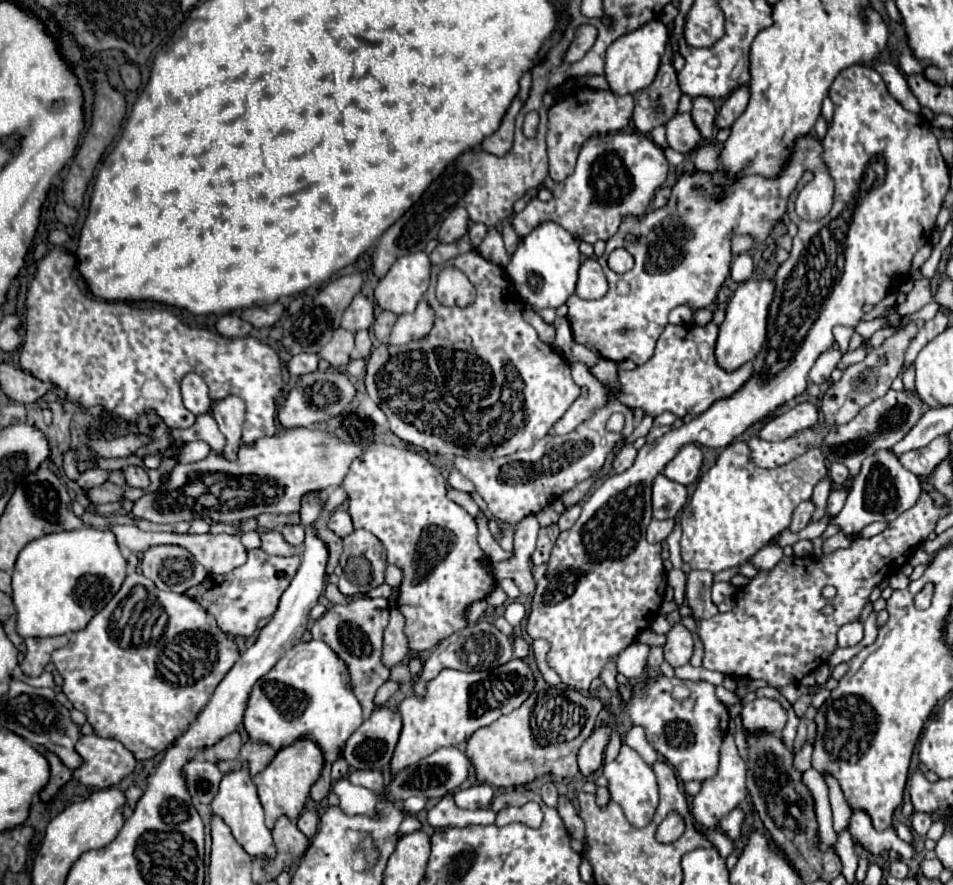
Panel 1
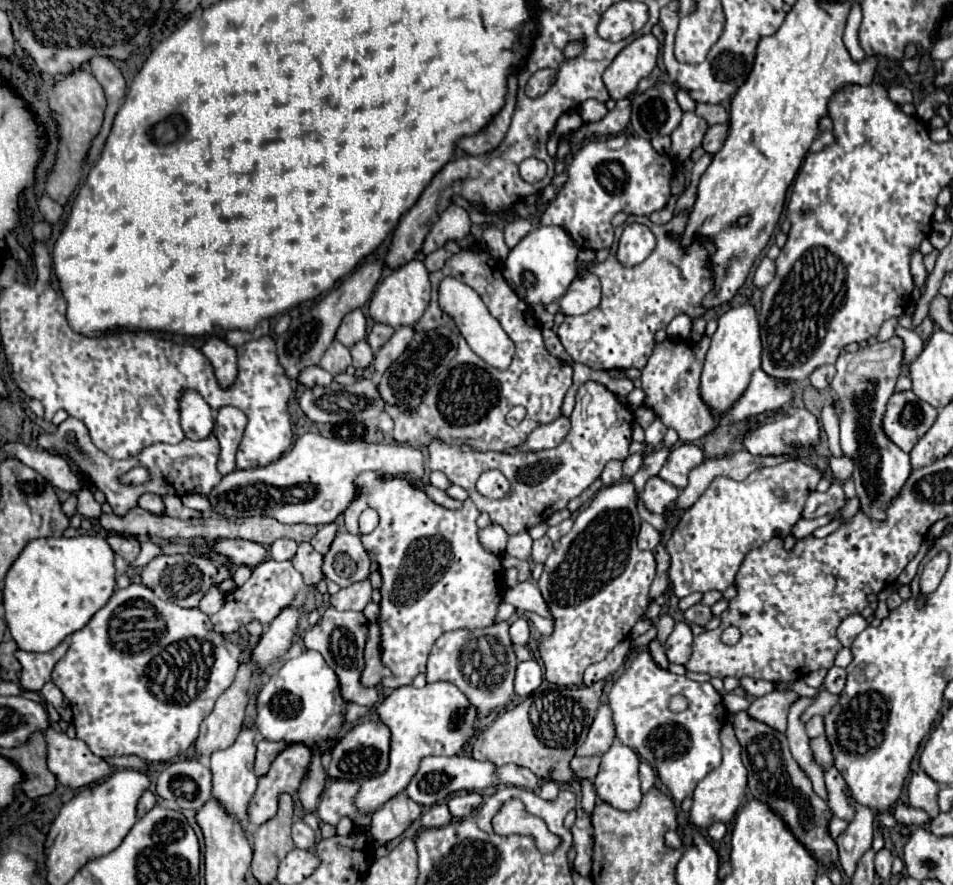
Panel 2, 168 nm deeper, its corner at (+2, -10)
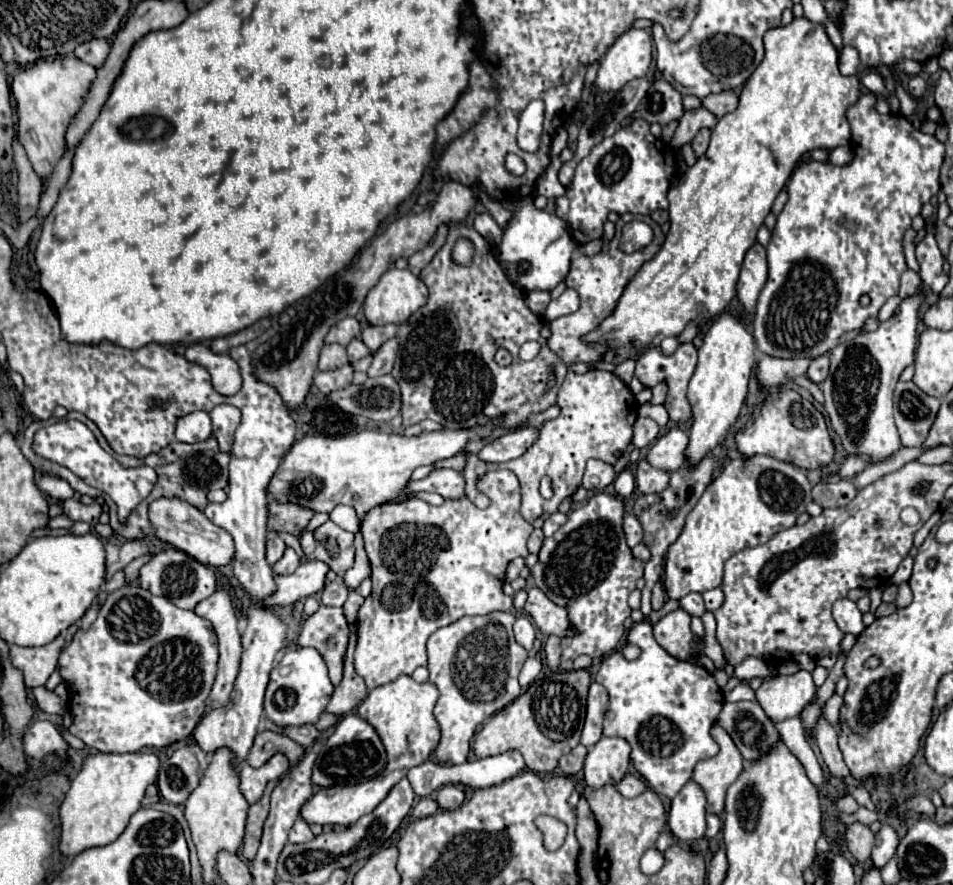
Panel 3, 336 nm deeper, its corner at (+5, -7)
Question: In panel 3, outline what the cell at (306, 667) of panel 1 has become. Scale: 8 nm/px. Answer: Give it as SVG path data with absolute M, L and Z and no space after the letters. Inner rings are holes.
M298 647L288 651L282 661L272 669L270 683L264 697L264 713L276 725L306 725L316 723L324 713L334 685L328 677L328 667L322 655L314 647Z

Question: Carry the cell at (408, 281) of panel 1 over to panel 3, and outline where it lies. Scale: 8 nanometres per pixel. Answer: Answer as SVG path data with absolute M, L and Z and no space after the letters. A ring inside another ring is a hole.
M390 267L380 281L368 291L368 297L364 301L364 313L370 325L388 325L388 323L404 323L408 317L418 311L428 299L428 289L426 285L410 271L410 269L396 269Z

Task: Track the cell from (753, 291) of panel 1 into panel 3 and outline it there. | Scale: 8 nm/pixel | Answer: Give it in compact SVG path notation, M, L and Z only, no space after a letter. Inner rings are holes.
M722 313L704 335L704 343L698 349L698 365L686 393L692 407L690 443L686 447L688 467L696 467L706 455L710 455L712 449L716 449L724 441L728 429L740 415L742 403L748 393L748 381L754 365L754 351L756 345L752 335L730 313Z

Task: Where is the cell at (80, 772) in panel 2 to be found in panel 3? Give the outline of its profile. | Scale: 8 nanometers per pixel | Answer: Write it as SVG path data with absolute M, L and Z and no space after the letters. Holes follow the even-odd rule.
M32 721L22 735L22 743L24 753L32 759L42 759L48 753L62 755L68 749L68 743L60 737L50 721Z

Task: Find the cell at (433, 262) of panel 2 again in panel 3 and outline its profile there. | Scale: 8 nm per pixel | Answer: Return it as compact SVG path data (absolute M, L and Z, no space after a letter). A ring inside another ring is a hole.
M430 243L428 247L424 247L422 251L416 251L416 253L408 259L408 269L410 269L414 275L418 275L418 273L432 261L432 257L434 257L436 251L438 251L438 247L434 247L432 243Z

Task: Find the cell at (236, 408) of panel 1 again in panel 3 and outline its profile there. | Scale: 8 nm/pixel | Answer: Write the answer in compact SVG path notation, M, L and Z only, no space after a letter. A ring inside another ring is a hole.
M228 403L216 405L210 411L214 437L218 439L222 451L230 451L232 441L234 441L234 431L240 425L240 417L242 417L242 413L234 405L228 405Z

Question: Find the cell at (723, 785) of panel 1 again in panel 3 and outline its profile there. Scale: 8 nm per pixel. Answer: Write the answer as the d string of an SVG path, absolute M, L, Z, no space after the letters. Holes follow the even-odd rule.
M714 725L710 729L710 735L718 743L720 753L716 757L698 761L696 767L694 767L692 779L706 793L706 799L708 799L706 811L714 813L714 815L720 815L724 811L726 789L740 775L740 771L744 767L744 759L742 759L738 747L734 745L734 741L730 739L730 735L720 725Z

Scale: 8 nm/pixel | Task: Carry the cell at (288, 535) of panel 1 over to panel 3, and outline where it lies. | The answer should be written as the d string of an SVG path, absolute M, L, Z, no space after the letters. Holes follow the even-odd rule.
M278 535L270 537L270 539L266 541L266 561L268 561L270 565L274 565L274 563L282 557L284 549L286 549L286 545L284 545L284 541L282 541Z

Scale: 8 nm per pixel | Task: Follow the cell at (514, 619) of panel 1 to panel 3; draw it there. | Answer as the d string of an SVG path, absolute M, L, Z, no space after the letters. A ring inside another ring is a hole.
M518 615L516 623L514 623L514 635L516 635L516 641L526 649L530 651L532 649L532 643L536 639L536 629L532 625L530 619L526 619L524 615Z

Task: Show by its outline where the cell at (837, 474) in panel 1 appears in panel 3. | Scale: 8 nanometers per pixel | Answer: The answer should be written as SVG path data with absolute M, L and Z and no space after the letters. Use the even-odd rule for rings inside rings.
M842 479L836 483L818 483L812 487L812 499L826 507L844 507L856 497L858 489L850 479Z

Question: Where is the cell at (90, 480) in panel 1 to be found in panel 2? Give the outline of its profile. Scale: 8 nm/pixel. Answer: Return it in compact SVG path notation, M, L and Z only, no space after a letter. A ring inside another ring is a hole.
M85 486L79 490L77 494L79 504L77 504L77 512L85 518L99 518L101 516L101 504L93 498L93 492Z

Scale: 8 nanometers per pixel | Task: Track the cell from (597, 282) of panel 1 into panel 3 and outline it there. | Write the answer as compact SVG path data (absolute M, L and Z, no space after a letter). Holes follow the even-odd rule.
M566 289L558 299L548 303L548 307L546 307L542 317L544 317L544 321L552 321L556 317L564 317L564 315L574 313L578 309L578 305L580 305L578 293L574 289Z

